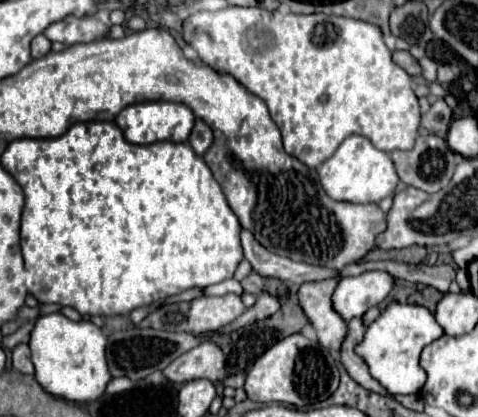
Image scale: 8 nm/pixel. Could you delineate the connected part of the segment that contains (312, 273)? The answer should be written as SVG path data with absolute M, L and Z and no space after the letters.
M241 229L241 247L243 247L245 259L263 277L277 277L285 283L301 285L305 281L321 281L321 279L327 279L327 277L335 275L335 271L331 271L327 267L295 263L287 257L281 257L281 255L275 255L275 253L267 251L247 229Z

